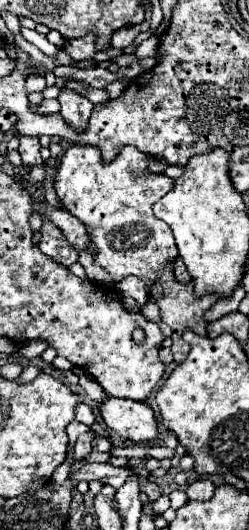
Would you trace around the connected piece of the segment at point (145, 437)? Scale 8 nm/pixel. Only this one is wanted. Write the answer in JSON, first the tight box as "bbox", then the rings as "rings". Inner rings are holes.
{"bbox":[101,397,159,443],"rings":[[[107,397],[101,403],[101,417],[121,437],[135,443],[155,443],[159,437],[157,419],[147,403]]]}

